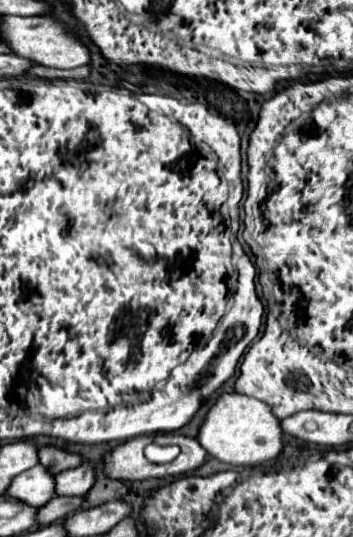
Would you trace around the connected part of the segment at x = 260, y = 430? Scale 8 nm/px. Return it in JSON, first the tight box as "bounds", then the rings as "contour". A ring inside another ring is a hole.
{"bounds":[197,394,283,466],"contour":[[[223,394],[207,412],[197,436],[199,444],[217,460],[231,466],[257,466],[277,458],[283,452],[283,430],[271,408],[243,394]]]}

